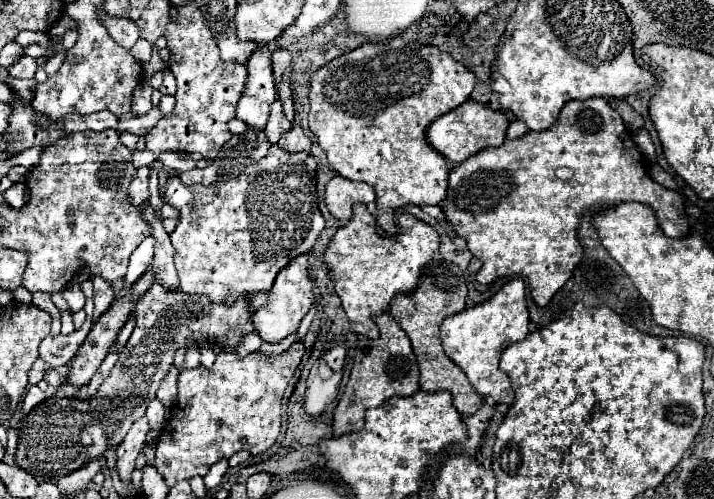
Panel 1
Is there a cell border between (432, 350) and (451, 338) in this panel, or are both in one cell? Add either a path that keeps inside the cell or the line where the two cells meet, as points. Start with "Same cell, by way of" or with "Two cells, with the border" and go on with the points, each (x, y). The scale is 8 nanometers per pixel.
Two cells, with the border (467, 309), (464, 309), (461, 313), (447, 316), (442, 321), (439, 328), (440, 339), (444, 353), (464, 371), (472, 387), (484, 399)

